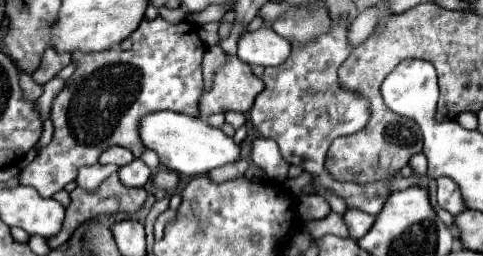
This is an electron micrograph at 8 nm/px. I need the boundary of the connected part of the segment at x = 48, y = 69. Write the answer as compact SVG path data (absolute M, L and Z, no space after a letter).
M49 47L49 51L45 51L43 57L43 65L39 67L37 77L33 77L37 83L47 83L49 79L57 77L57 73L67 67L71 63L71 53L59 53L57 49Z

